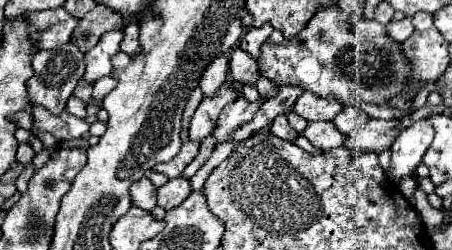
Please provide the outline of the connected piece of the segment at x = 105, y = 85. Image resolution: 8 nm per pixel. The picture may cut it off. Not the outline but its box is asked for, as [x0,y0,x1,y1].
[94,77,116,101]

